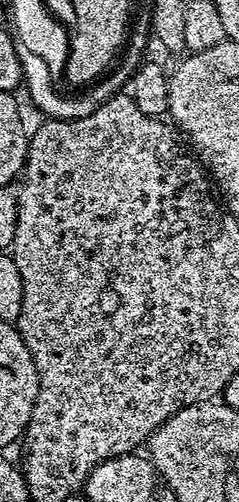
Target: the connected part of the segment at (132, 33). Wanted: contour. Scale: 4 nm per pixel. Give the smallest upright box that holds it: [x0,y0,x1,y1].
[16,18,150,120]

